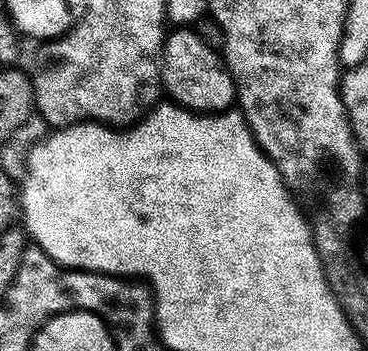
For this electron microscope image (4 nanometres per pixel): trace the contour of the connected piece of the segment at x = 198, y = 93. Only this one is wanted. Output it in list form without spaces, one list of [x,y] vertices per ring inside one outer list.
[[[173,28],[161,44],[159,77],[164,90],[172,101],[198,114],[220,114],[234,105],[233,78],[225,66],[225,59],[197,35],[193,28]]]

